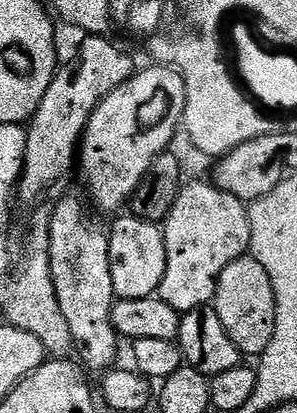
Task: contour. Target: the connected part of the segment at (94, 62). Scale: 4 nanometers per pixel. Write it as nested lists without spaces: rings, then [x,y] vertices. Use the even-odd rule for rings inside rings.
[[[88,36],[83,39],[76,59],[69,66],[61,65],[56,71],[42,104],[32,121],[27,123],[26,152],[24,170],[20,173],[18,198],[28,202],[31,198],[40,198],[68,169],[73,169],[78,158],[80,139],[88,126],[94,108],[114,88],[126,84],[132,79],[134,67],[132,58],[124,50],[119,50],[114,43],[104,36]]]

